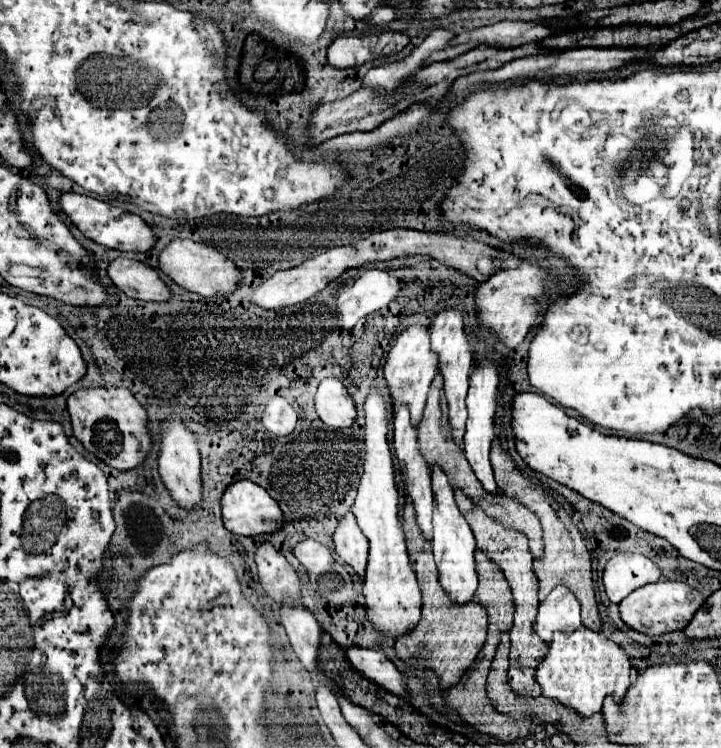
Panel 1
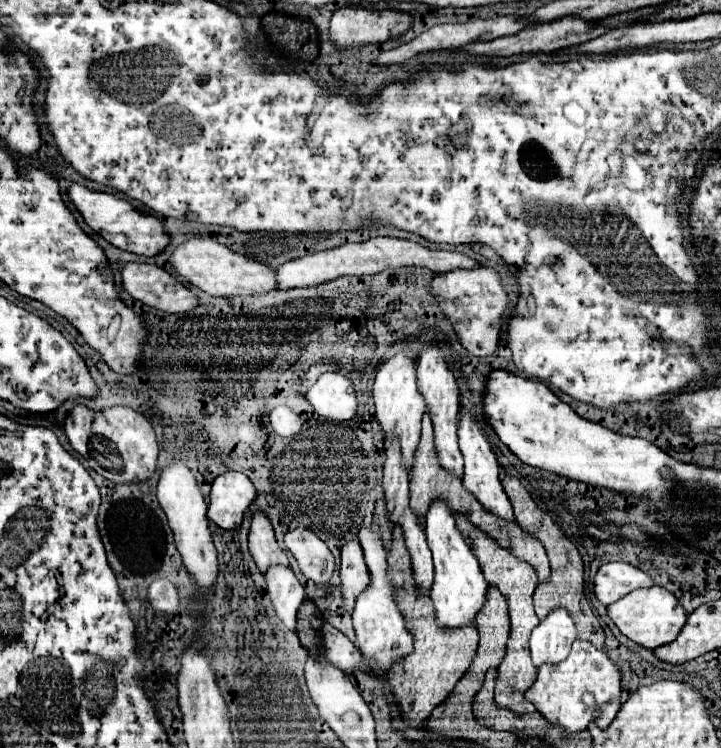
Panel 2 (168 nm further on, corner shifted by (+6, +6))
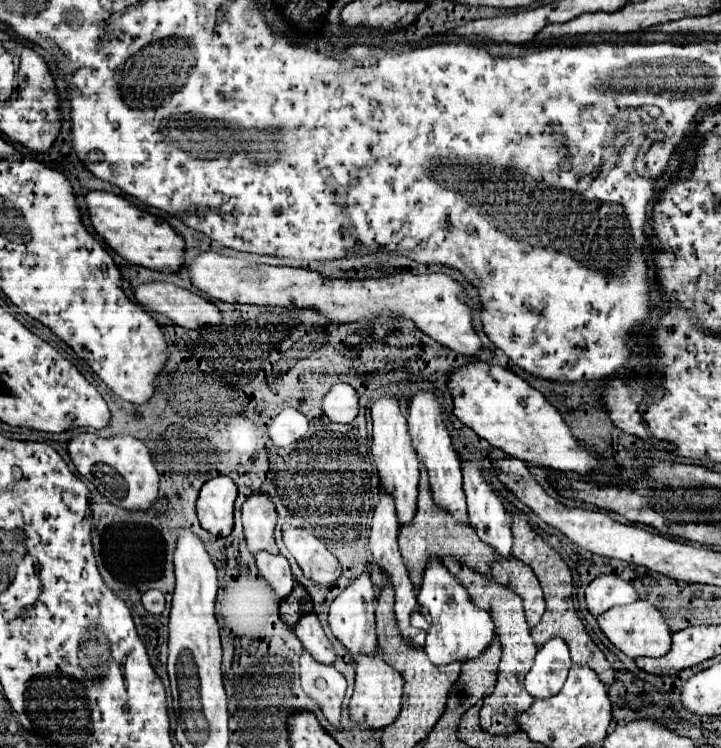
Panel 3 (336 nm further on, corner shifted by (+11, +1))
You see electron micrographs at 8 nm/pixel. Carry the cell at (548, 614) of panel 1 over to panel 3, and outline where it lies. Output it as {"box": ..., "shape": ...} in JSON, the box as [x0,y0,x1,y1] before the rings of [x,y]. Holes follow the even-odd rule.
{"box":[526,639,572,699],"shape":[[[550,639],[536,655],[534,667],[526,675],[526,691],[534,699],[548,699],[556,695],[572,667],[568,647],[562,639]]]}

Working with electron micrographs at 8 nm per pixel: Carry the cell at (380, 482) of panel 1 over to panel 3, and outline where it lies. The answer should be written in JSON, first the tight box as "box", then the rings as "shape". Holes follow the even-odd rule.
{"box":[350,649,402,731],"shape":[[[378,649],[374,657],[362,655],[356,663],[356,687],[354,695],[350,697],[350,719],[360,727],[368,731],[378,731],[388,727],[388,723],[394,723],[396,715],[402,707],[402,677],[396,673],[384,659],[382,651]]]}

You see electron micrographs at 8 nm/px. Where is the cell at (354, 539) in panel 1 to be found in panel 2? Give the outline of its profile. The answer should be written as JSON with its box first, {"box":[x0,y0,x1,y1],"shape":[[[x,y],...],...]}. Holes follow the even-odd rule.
{"box":[341,540,369,612],"shape":[[[347,540],[341,546],[341,592],[345,598],[345,608],[353,612],[355,598],[367,588],[369,570],[363,560],[363,552],[357,540]]]}

